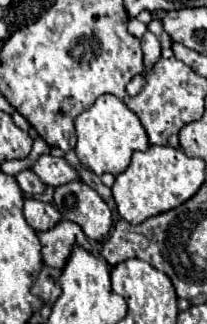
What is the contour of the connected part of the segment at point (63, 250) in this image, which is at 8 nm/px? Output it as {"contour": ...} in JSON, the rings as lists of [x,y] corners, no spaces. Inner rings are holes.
{"contour":[[[60,221],[50,231],[38,233],[42,243],[42,259],[46,265],[62,269],[72,253],[74,245],[82,245],[86,251],[92,251],[90,241],[84,237],[80,225],[72,221]]]}

